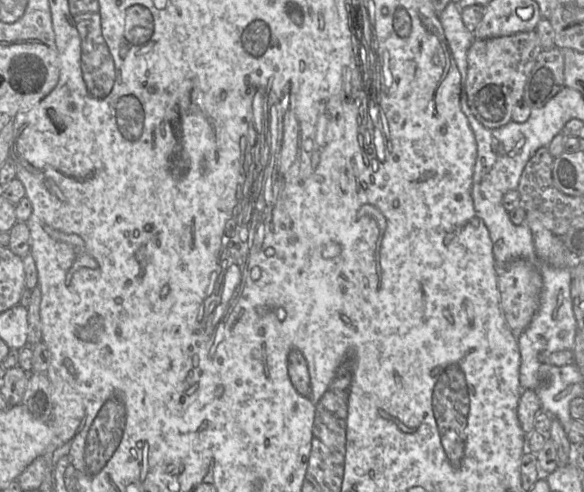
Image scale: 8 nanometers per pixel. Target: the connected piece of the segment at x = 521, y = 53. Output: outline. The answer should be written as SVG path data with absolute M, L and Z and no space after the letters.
M535 30L491 39L474 39L467 52L465 91L472 115L486 128L499 128L512 121L515 105L523 99L524 88L537 57L543 51Z

